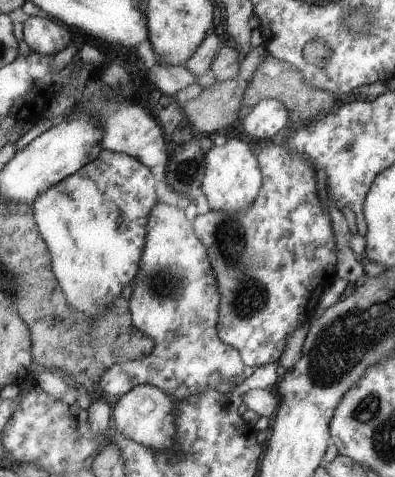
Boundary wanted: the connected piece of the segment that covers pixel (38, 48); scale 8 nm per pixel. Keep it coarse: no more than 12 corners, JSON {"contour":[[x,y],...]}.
{"contour":[[48,16],[23,22],[26,44],[56,55],[70,44],[63,23]]}

